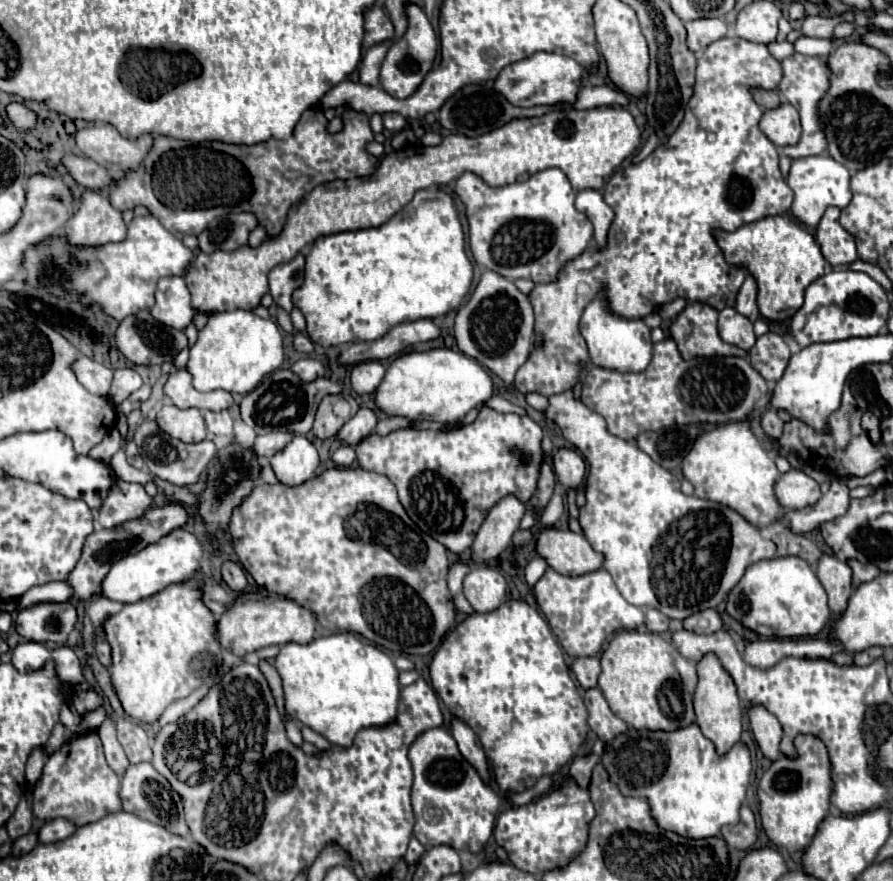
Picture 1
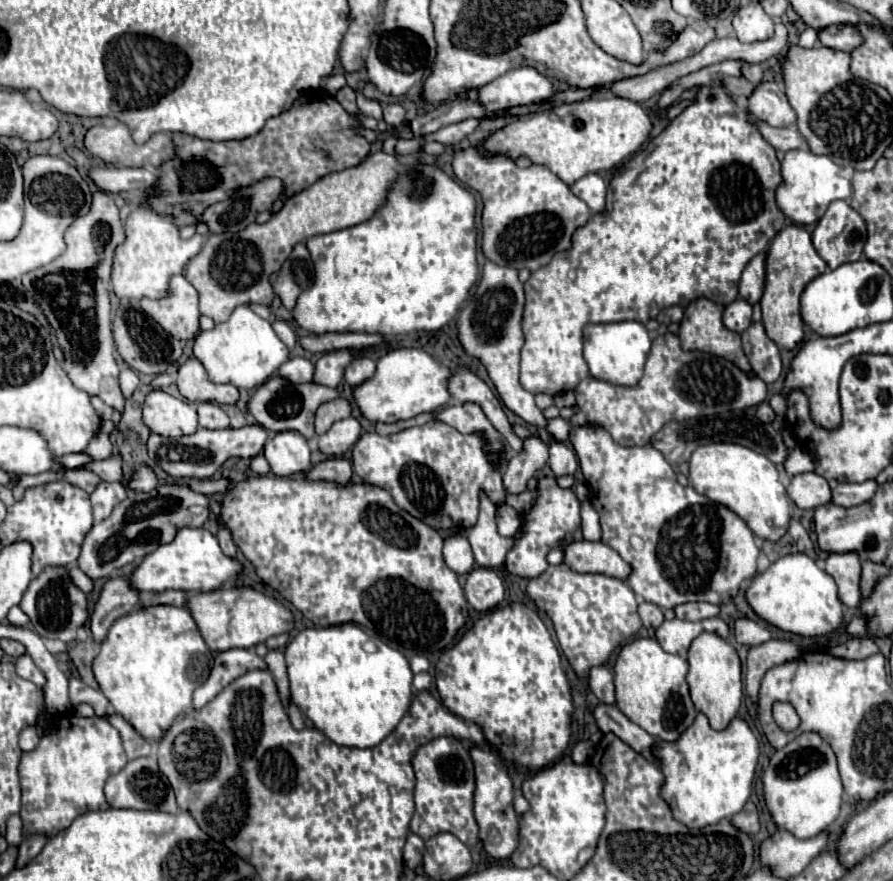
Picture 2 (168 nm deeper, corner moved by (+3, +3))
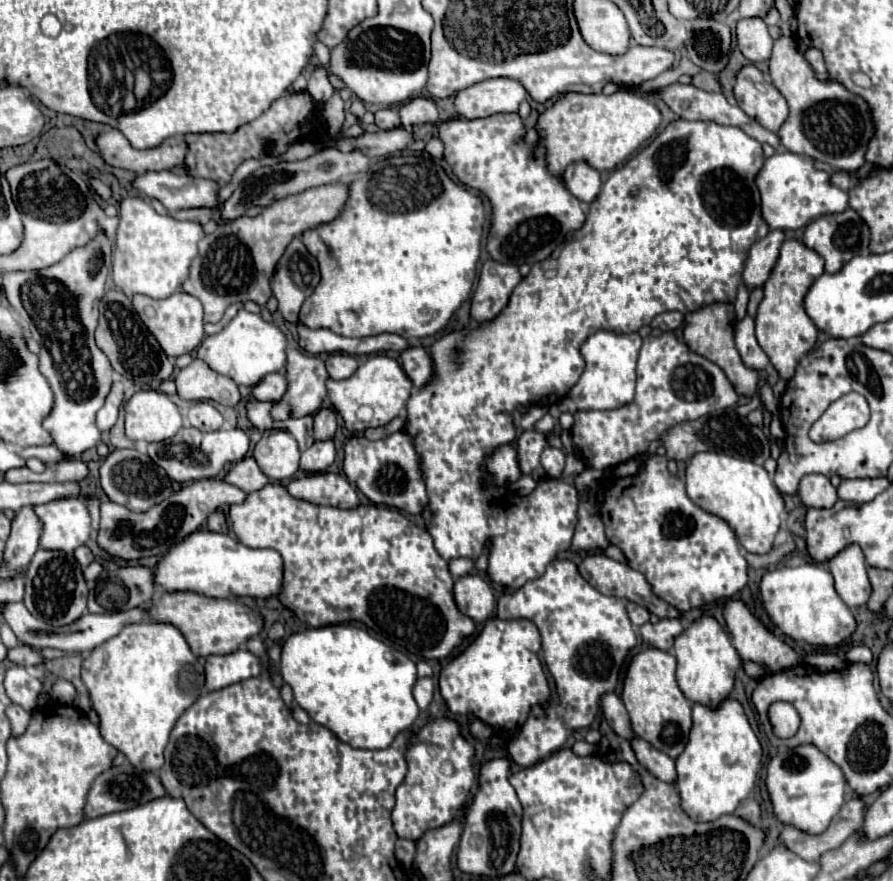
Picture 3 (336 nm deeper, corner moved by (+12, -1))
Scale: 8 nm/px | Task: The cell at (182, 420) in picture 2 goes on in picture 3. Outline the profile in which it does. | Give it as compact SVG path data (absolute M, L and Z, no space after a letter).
M138 391L124 405L124 429L132 441L166 441L180 427L182 415L162 391Z

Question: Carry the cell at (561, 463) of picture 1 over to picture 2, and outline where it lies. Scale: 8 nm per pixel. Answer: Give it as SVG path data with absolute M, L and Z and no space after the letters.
M553 443L549 445L549 465L555 475L575 475L579 461L569 445Z

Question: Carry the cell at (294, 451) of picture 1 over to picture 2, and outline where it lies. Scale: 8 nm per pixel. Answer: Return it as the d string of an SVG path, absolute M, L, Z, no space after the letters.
M297 431L277 433L265 445L265 459L269 467L279 477L289 477L295 473L303 473L311 467L311 451L307 439Z

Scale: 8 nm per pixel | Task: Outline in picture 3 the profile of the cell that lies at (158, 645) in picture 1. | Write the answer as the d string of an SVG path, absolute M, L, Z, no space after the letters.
M136 623L124 627L116 637L98 645L82 663L82 679L88 687L92 707L98 713L98 727L104 741L114 745L132 767L140 771L158 771L164 763L164 749L176 719L200 697L204 687L204 667L192 655L186 639L174 625Z

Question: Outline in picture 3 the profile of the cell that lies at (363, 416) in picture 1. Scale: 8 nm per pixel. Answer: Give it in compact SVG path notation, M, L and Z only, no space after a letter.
M332 439L316 441L310 449L302 453L300 469L306 473L322 473L334 463L334 457L336 457L336 449Z

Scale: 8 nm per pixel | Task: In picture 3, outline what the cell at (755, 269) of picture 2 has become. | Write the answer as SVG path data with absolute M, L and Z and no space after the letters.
M776 229L776 231L770 231L770 235L766 235L766 239L760 239L758 243L752 245L750 257L748 257L744 273L742 273L742 281L748 289L754 289L754 287L760 287L766 283L770 271L774 269L774 265L778 261L784 239L786 239L784 231Z

